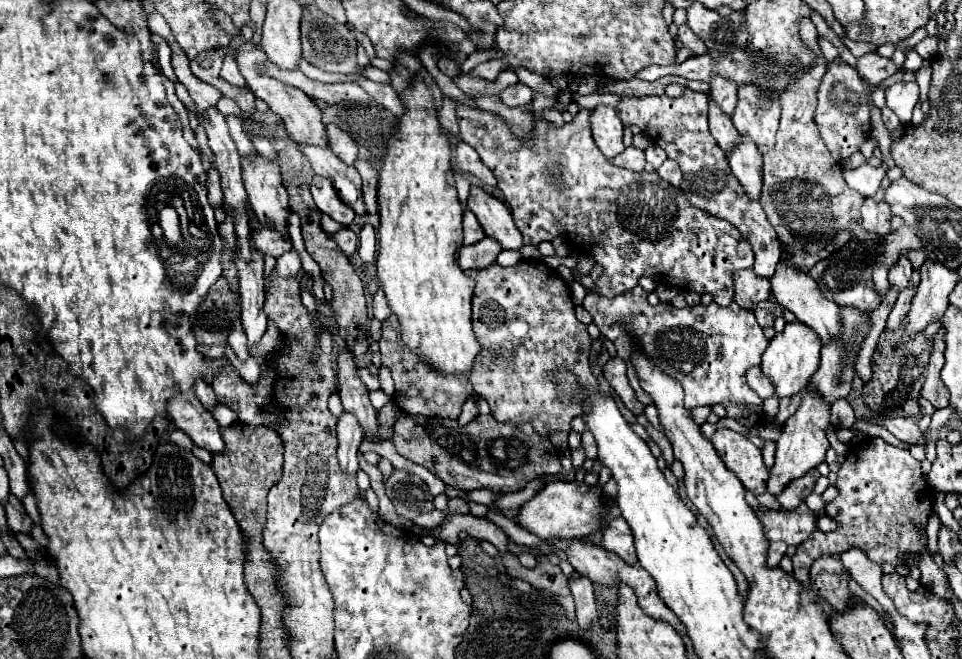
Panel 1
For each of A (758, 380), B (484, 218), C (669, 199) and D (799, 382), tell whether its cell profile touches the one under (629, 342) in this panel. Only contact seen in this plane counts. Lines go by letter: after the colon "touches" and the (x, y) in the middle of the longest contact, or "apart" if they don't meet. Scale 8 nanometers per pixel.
A: touches (749, 386)
B: apart
C: touches (615, 296)
D: touches (763, 352)

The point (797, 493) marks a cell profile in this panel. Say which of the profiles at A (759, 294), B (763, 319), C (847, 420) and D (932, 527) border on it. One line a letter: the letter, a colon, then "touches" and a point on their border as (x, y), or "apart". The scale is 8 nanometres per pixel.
A: apart
B: apart
C: apart
D: apart

